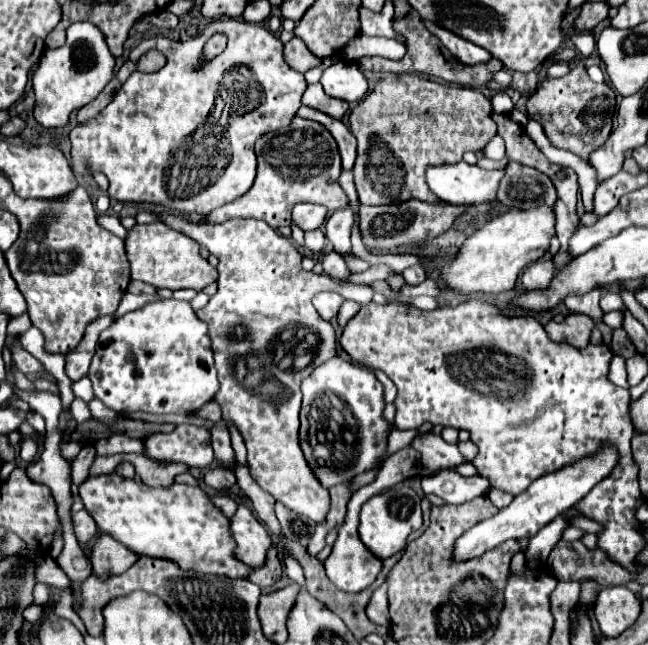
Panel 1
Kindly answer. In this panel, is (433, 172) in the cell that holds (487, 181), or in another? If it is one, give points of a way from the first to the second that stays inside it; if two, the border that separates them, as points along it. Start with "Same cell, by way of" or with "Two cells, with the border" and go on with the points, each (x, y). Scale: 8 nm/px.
Same cell, by way of (456, 185)

